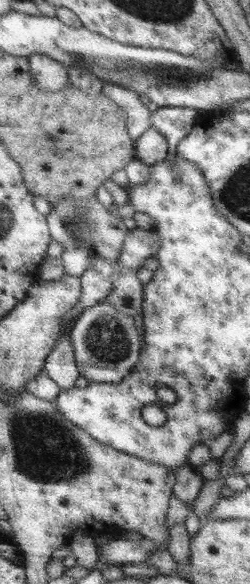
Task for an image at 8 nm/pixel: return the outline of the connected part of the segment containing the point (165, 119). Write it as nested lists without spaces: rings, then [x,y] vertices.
[[[164,107],[152,114],[151,124],[168,140],[169,154],[165,160],[171,167],[175,165],[176,148],[179,141],[195,126],[195,118],[201,112],[193,108]]]

